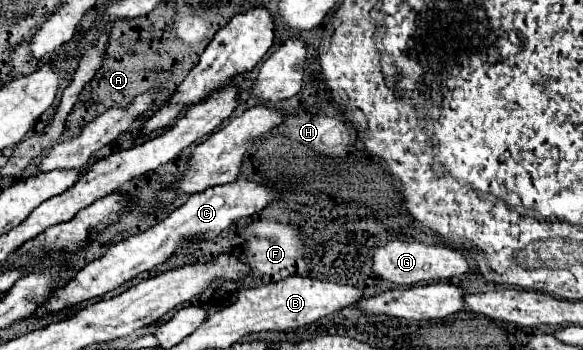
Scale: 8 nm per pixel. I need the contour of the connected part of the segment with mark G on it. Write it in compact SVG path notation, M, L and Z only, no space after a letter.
M390 240L384 246L378 246L374 250L372 258L372 272L388 282L400 284L400 286L414 286L424 282L438 282L438 280L450 280L454 276L460 276L468 272L468 262L462 252L446 248L442 244L418 244L418 242L402 242L402 240Z

